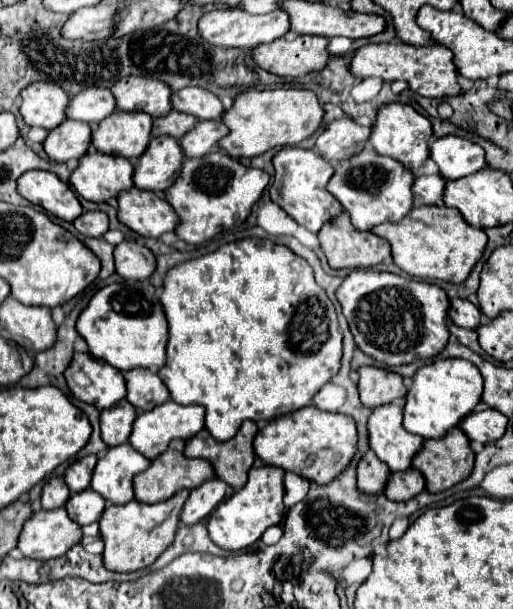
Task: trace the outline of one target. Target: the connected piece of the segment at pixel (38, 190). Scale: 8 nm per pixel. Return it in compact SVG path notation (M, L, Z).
M27 171L17 181L19 193L47 213L73 221L81 215L81 205L71 187L51 171Z

